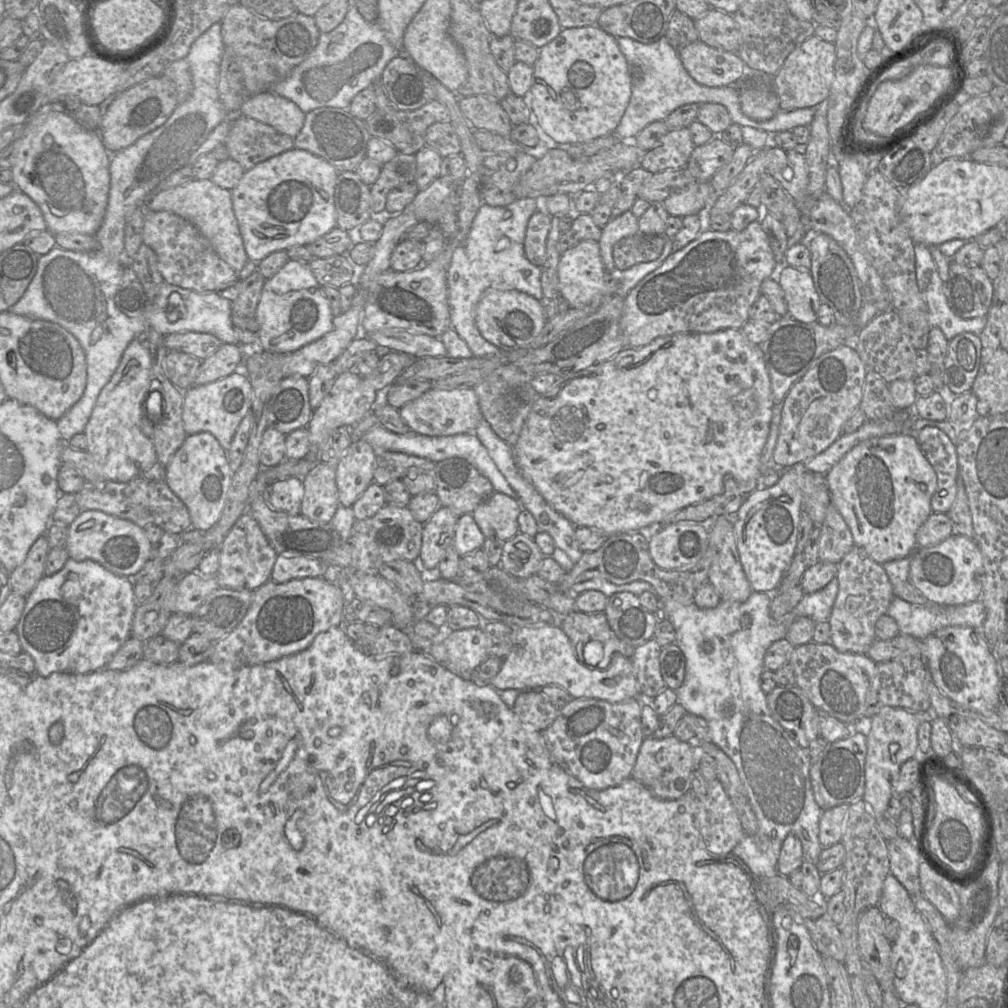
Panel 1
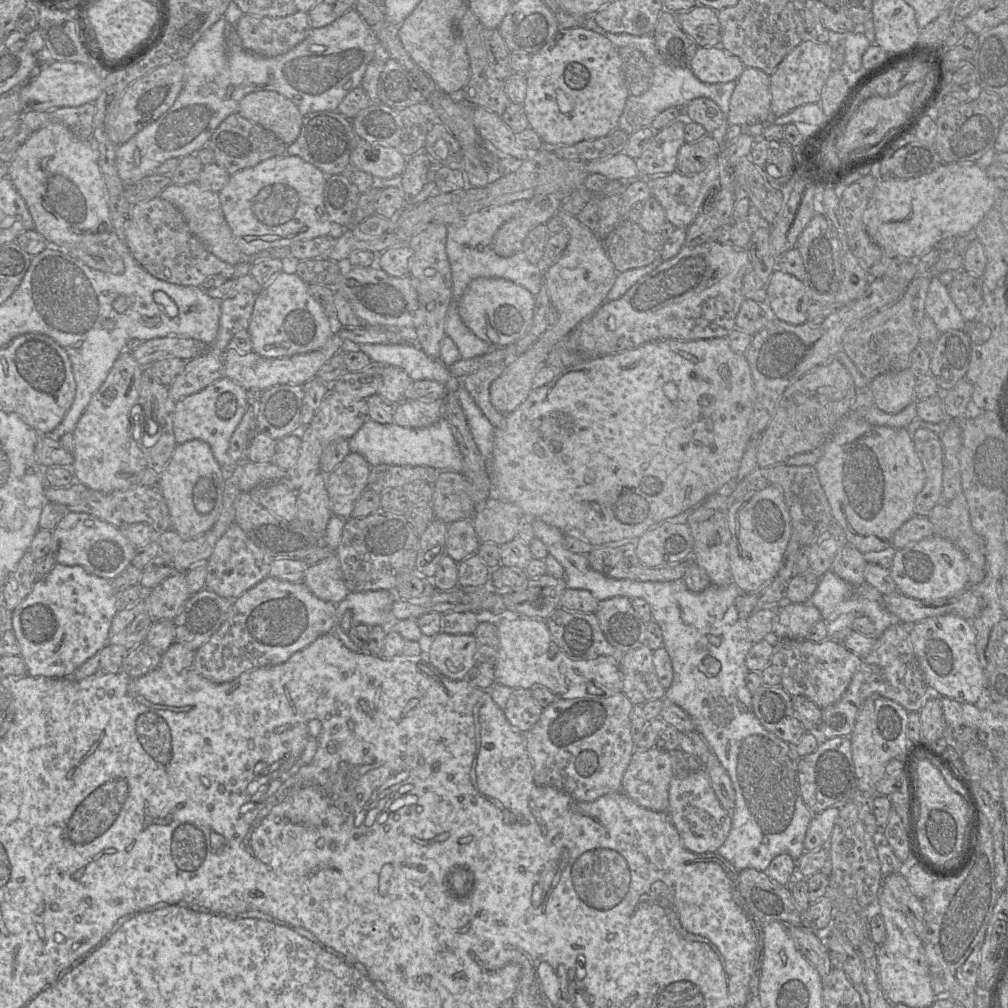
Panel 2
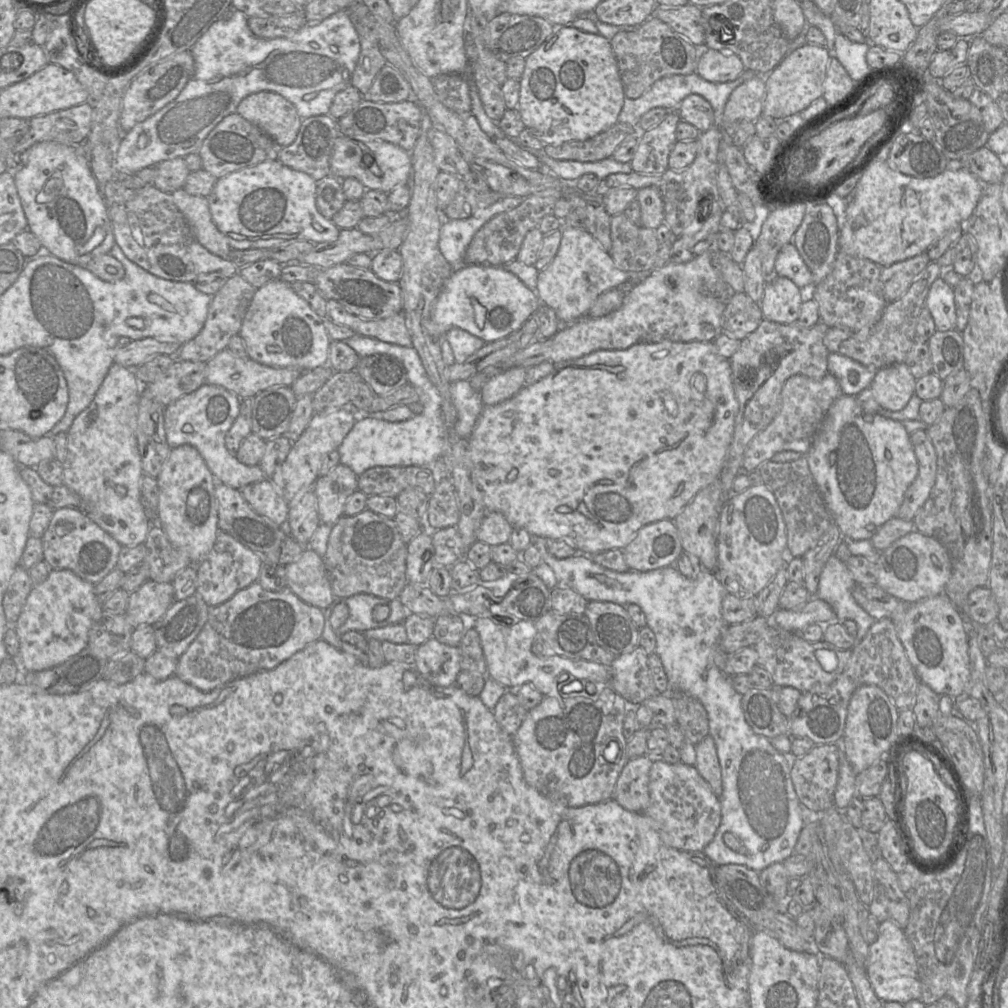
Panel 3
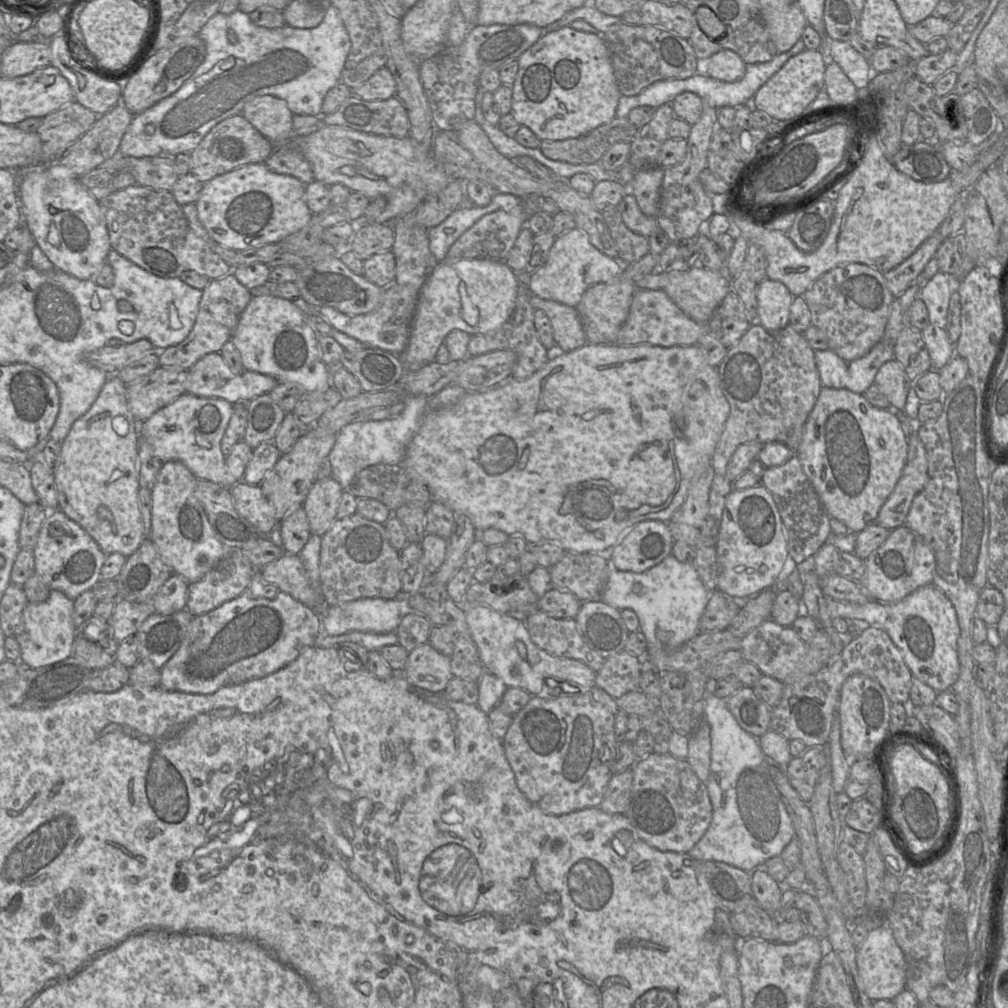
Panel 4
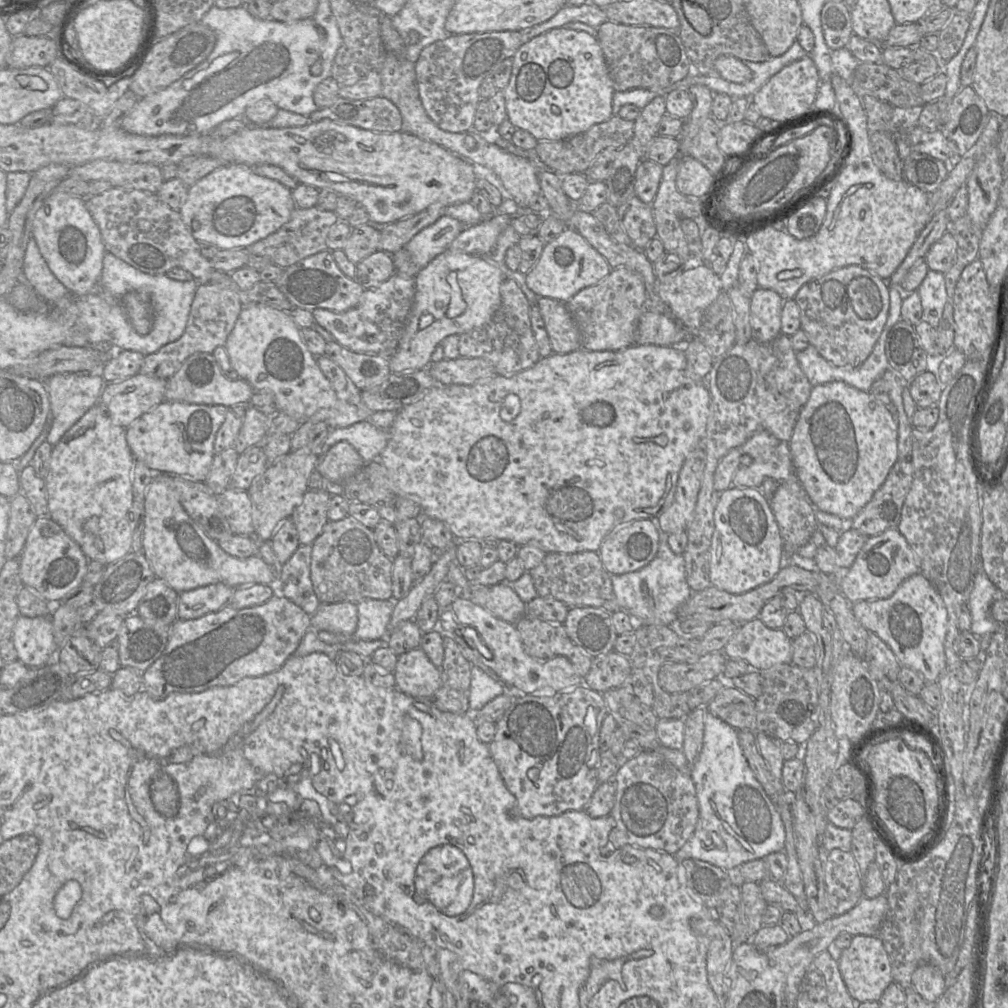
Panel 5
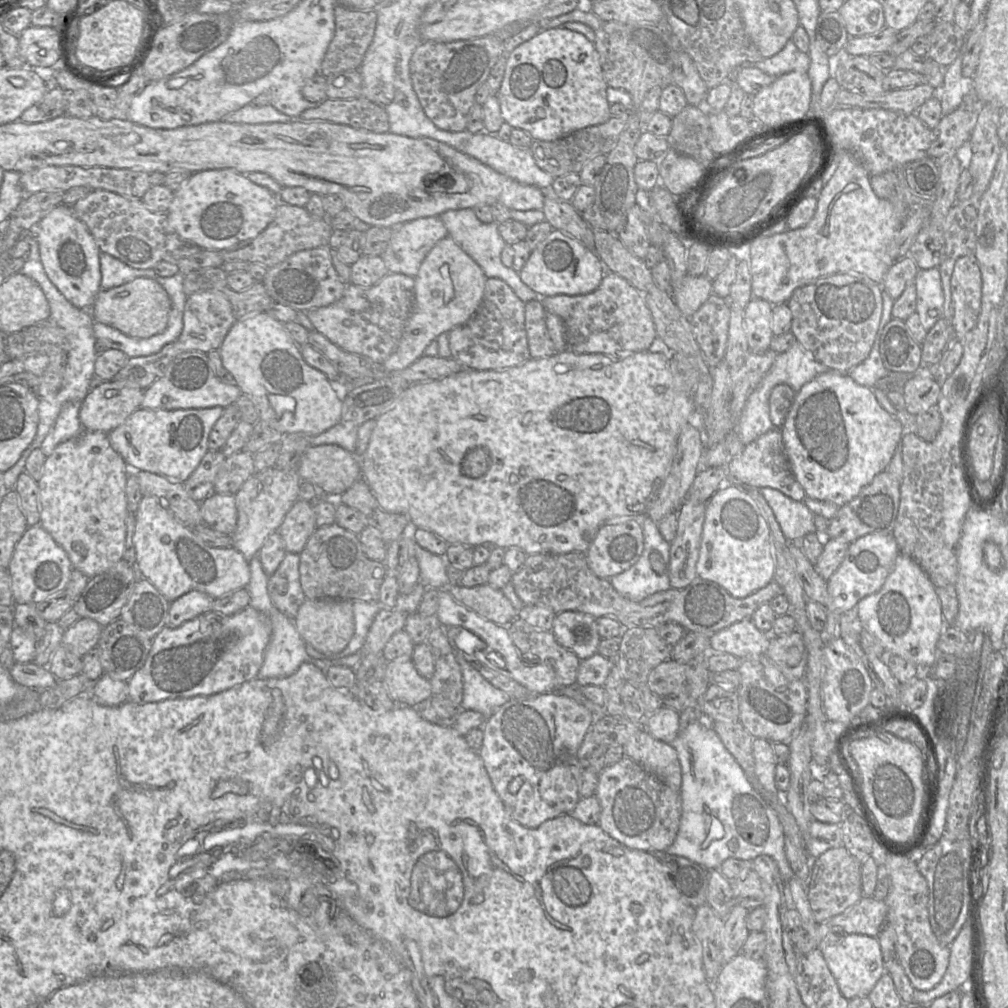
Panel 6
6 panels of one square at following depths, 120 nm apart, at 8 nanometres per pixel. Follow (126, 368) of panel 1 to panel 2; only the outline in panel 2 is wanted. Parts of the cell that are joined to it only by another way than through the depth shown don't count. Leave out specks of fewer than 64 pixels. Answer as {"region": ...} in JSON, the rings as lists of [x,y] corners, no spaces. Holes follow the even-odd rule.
{"region":[[[124,350],[115,361],[102,386],[92,396],[72,432],[75,449],[74,462],[70,469],[76,482],[103,493],[124,490],[139,482],[142,473],[148,466],[139,441],[137,443],[132,437],[129,413],[138,401],[142,376],[143,367],[138,364],[131,351]]]}

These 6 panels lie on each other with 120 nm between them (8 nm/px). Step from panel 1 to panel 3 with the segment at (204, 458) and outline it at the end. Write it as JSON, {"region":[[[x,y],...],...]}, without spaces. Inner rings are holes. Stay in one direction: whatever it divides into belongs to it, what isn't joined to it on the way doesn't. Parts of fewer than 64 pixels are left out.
{"region":[[[188,444],[171,449],[157,479],[159,488],[156,523],[170,542],[185,551],[197,565],[212,548],[218,528],[217,480],[198,450]]]}

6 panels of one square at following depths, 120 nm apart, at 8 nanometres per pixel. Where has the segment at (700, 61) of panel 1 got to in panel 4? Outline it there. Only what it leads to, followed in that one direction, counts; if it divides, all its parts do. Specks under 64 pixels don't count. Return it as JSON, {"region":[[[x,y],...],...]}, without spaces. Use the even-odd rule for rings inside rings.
{"region":[[[722,50],[703,62],[704,73],[723,81],[740,81],[746,71],[746,64],[741,57],[732,50]]]}

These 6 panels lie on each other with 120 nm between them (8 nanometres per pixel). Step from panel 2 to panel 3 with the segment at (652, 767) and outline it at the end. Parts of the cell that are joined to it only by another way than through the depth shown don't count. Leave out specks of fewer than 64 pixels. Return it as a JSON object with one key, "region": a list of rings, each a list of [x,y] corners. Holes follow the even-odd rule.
{"region":[[[642,755],[639,757],[631,758],[622,769],[617,779],[612,798],[624,809],[632,812],[643,812],[644,809],[648,806],[650,800],[649,773],[655,758],[661,758],[661,757],[649,757],[647,755]]]}

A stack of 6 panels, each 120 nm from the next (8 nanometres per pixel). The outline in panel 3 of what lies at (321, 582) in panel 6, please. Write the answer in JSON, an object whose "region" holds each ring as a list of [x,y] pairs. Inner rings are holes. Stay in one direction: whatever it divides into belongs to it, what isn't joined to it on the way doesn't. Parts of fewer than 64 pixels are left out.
{"region":[[[371,510],[354,516],[342,516],[333,526],[323,557],[328,579],[335,598],[356,594],[371,594],[380,598],[399,598],[407,584],[407,544],[394,518]]]}

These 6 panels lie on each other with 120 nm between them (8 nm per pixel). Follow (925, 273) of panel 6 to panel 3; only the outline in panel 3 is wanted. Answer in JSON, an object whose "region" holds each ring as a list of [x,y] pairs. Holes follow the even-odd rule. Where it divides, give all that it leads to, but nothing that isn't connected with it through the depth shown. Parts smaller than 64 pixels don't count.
{"region":[[[938,277],[931,285],[925,300],[925,307],[930,311],[936,331],[945,332],[956,329],[956,308],[953,288]]]}

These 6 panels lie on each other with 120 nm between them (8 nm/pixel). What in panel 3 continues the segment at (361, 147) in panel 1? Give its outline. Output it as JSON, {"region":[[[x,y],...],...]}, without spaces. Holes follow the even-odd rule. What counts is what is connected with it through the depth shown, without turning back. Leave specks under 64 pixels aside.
{"region":[[[329,114],[307,117],[302,119],[295,140],[282,147],[277,160],[318,181],[332,175],[330,158],[334,141],[340,135],[338,121]]]}

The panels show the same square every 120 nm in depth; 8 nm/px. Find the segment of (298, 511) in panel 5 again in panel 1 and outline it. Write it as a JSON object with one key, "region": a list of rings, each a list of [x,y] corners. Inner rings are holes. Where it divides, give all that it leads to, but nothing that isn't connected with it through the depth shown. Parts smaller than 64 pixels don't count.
{"region":[[[363,439],[354,440],[335,465],[339,503],[352,507],[374,481],[377,453]]]}

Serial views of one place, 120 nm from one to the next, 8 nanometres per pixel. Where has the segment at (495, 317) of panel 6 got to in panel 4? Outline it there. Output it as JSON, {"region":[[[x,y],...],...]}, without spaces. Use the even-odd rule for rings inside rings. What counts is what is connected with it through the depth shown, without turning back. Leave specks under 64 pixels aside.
{"region":[[[519,283],[515,308],[511,316],[500,327],[486,333],[471,335],[468,343],[468,355],[478,356],[494,350],[511,350],[517,356],[516,365],[511,376],[518,380],[530,377],[542,368],[553,353],[547,350],[540,342],[534,324],[534,308],[530,304],[530,291],[527,286]]]}

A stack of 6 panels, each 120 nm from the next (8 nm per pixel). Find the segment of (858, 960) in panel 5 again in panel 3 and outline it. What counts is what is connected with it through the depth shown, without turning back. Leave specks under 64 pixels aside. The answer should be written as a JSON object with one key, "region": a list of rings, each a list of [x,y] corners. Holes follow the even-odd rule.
{"region":[[[880,922],[878,937],[869,945],[864,969],[876,996],[883,1002],[899,1002],[904,1005],[911,1000],[920,1000],[922,990],[914,949],[904,930],[895,922]]]}

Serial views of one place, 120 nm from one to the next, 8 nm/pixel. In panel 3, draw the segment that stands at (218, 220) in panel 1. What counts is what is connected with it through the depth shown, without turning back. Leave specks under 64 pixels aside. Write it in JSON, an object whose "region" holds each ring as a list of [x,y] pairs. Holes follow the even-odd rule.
{"region":[[[183,188],[171,195],[196,240],[212,254],[228,258],[232,248],[212,219],[207,197],[191,195]]]}

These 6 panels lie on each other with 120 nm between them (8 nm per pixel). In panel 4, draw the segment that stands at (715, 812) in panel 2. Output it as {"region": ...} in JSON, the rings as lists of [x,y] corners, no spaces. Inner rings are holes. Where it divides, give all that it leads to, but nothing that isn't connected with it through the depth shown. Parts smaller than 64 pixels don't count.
{"region":[[[651,753],[638,759],[632,766],[633,782],[630,802],[624,815],[634,834],[649,846],[660,851],[688,853],[707,831],[713,816],[707,786],[697,777],[686,759],[675,758],[670,753]]]}

